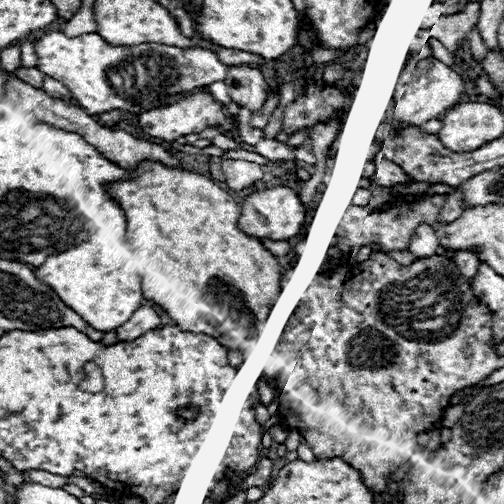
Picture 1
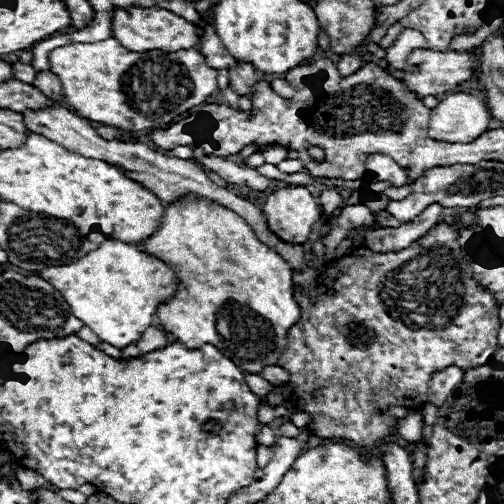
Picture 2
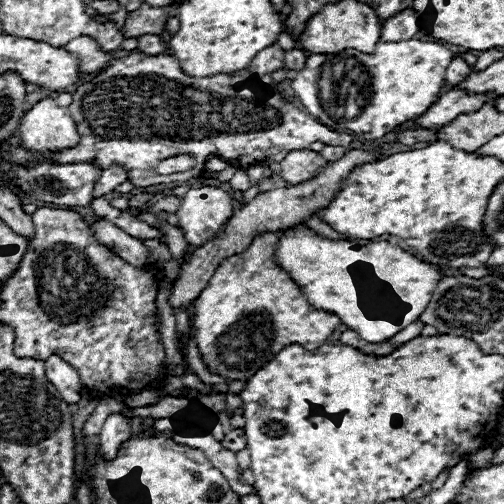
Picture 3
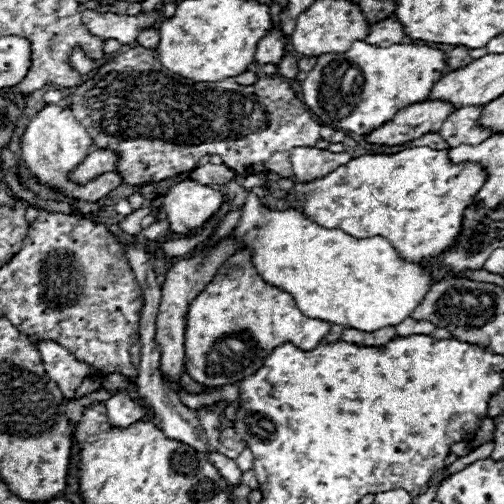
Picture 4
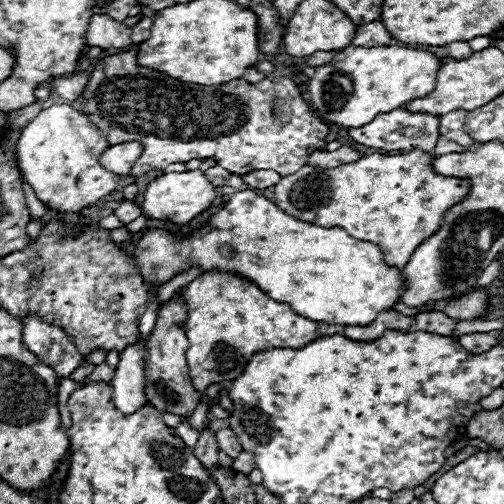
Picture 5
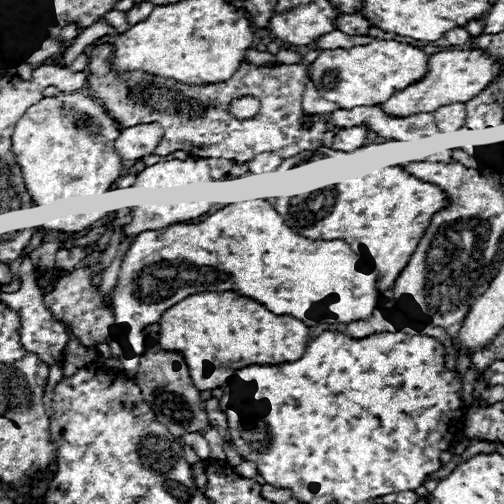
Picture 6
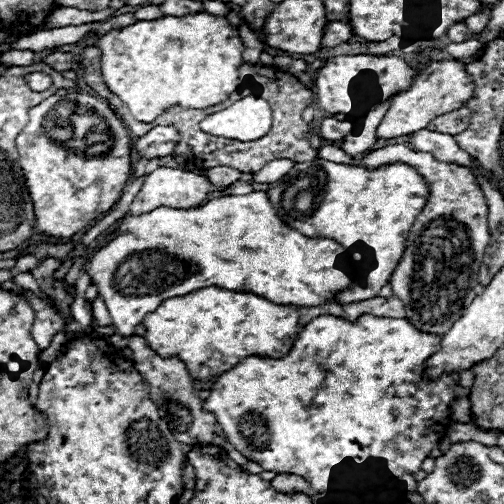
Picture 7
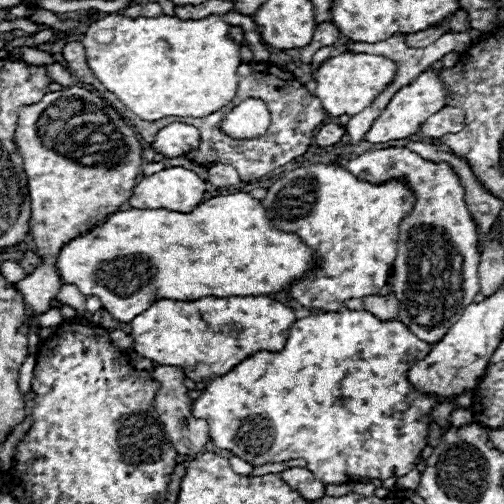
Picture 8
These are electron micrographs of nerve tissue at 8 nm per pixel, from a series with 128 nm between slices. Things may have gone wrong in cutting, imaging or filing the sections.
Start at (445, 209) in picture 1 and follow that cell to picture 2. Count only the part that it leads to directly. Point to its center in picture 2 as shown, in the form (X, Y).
(390, 240)

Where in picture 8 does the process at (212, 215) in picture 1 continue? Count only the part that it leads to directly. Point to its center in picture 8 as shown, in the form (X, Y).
(218, 333)

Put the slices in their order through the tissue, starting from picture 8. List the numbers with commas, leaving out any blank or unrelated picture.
8, 7, 6, 5, 4, 3, 2, 1

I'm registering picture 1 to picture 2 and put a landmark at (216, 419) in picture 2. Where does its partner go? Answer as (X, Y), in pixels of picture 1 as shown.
(205, 406)

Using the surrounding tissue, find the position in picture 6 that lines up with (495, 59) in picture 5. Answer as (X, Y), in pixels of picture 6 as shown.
(494, 54)

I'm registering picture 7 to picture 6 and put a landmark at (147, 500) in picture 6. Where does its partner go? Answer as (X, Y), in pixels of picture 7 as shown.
(146, 494)

